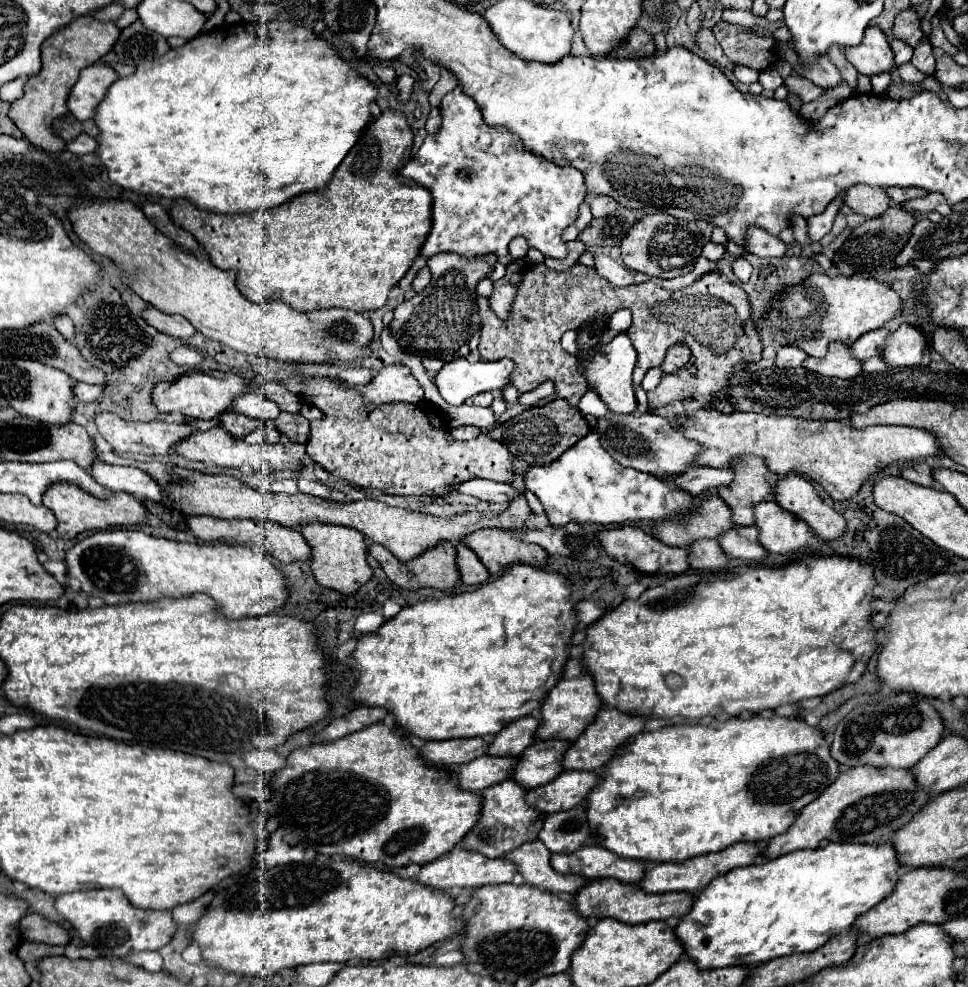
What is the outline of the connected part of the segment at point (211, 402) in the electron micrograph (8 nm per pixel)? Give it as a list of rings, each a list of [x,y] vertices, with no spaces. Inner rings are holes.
[[[187,370],[179,380],[173,382],[159,382],[155,384],[151,398],[153,404],[159,408],[159,412],[173,412],[189,418],[199,418],[199,420],[211,420],[219,416],[221,412],[229,410],[233,404],[233,398],[247,392],[249,384],[233,372],[203,372],[203,370]]]

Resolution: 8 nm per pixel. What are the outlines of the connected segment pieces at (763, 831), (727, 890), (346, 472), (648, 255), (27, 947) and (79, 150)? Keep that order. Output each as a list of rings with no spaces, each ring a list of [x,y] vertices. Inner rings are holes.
[[[753,716],[753,718],[729,718],[729,720],[713,720],[713,724],[677,724],[677,726],[665,726],[655,732],[643,732],[635,736],[635,740],[617,756],[611,758],[607,764],[607,774],[601,778],[601,782],[591,790],[589,794],[589,808],[587,818],[591,826],[591,834],[599,838],[599,844],[605,848],[611,848],[611,852],[619,854],[621,858],[635,858],[645,862],[683,862],[693,856],[719,852],[735,842],[763,842],[777,834],[783,834],[793,822],[795,816],[811,804],[835,778],[839,776],[839,762],[833,760],[829,754],[831,746],[825,740],[823,732],[819,728],[809,726],[801,718],[783,718],[783,716]]]
[[[829,842],[817,850],[795,850],[779,860],[751,864],[735,868],[715,878],[695,900],[691,912],[681,918],[675,928],[679,940],[685,946],[687,956],[697,962],[699,968],[723,968],[723,966],[749,966],[769,962],[779,956],[813,952],[823,946],[831,936],[849,930],[857,916],[871,910],[885,900],[899,880],[899,860],[891,842],[879,844],[841,844]]]
[[[293,376],[281,384],[303,398],[303,402],[317,406],[325,418],[313,422],[307,454],[327,472],[341,480],[353,482],[359,488],[373,488],[385,494],[415,494],[437,498],[451,492],[453,482],[485,478],[495,482],[513,482],[513,456],[509,450],[479,434],[469,442],[449,442],[441,412],[431,402],[419,404],[385,404],[369,412],[363,408],[361,394],[355,388],[345,388],[331,378],[301,378]]]
[[[645,214],[633,224],[631,232],[621,242],[621,258],[627,268],[661,280],[689,274],[701,256],[701,250],[703,232],[697,222],[675,220],[669,214]]]
[[[21,942],[19,956],[25,958],[27,964],[35,964],[47,956],[61,956],[65,946],[51,946],[51,944],[37,944],[37,942]]]
[[[79,134],[75,140],[71,140],[67,144],[67,150],[73,154],[91,154],[97,148],[97,140],[87,136],[87,134]]]

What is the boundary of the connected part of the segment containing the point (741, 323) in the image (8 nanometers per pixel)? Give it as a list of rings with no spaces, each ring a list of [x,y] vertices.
[[[527,264],[523,278],[525,280],[519,282],[507,320],[499,320],[491,312],[487,298],[477,298],[481,316],[479,354],[489,362],[497,362],[501,358],[513,360],[515,372],[511,374],[511,384],[519,392],[535,390],[545,380],[553,380],[555,394],[567,400],[567,404],[577,406],[588,390],[587,383],[579,370],[577,358],[573,354],[563,354],[559,340],[565,330],[581,330],[591,318],[611,316],[621,308],[631,310],[633,316],[633,324],[627,334],[639,356],[635,364],[637,386],[649,368],[661,366],[669,346],[683,342],[695,356],[697,374],[691,376],[687,369],[665,374],[659,386],[649,392],[651,408],[661,408],[671,400],[685,398],[695,398],[707,406],[713,400],[713,392],[727,388],[727,378],[731,376],[731,370],[735,370],[735,364],[761,360],[763,346],[753,328],[749,298],[743,288],[727,282],[717,272],[709,272],[677,292],[667,292],[651,280],[627,288],[615,288],[603,280],[595,268],[587,268],[583,264],[575,264],[565,272],[555,272],[545,264]]]

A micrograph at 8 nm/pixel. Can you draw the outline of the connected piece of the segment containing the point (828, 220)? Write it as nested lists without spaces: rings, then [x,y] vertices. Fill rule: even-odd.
[[[843,196],[835,198],[835,200],[827,206],[827,210],[825,210],[823,214],[817,214],[817,216],[807,218],[807,234],[809,234],[809,240],[811,240],[811,242],[819,242],[819,240],[831,230],[833,218],[835,218],[835,214],[837,214],[837,210],[839,210],[841,204],[843,204]]]

